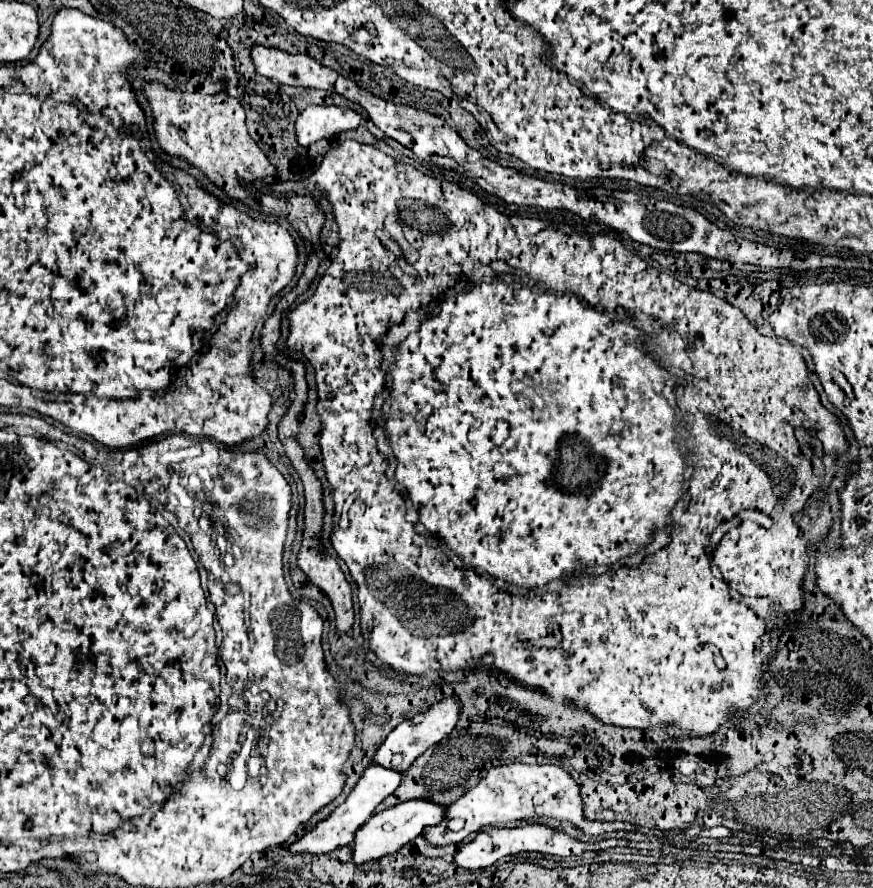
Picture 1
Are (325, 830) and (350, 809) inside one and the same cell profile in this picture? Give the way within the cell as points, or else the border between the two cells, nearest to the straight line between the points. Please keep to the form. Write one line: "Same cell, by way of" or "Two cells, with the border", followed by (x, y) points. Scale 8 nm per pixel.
Same cell, by way of (343, 818)

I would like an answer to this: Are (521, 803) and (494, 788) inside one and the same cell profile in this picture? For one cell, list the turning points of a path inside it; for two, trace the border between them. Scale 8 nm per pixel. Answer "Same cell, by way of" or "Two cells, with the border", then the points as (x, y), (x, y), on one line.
Same cell, by way of (508, 790)

